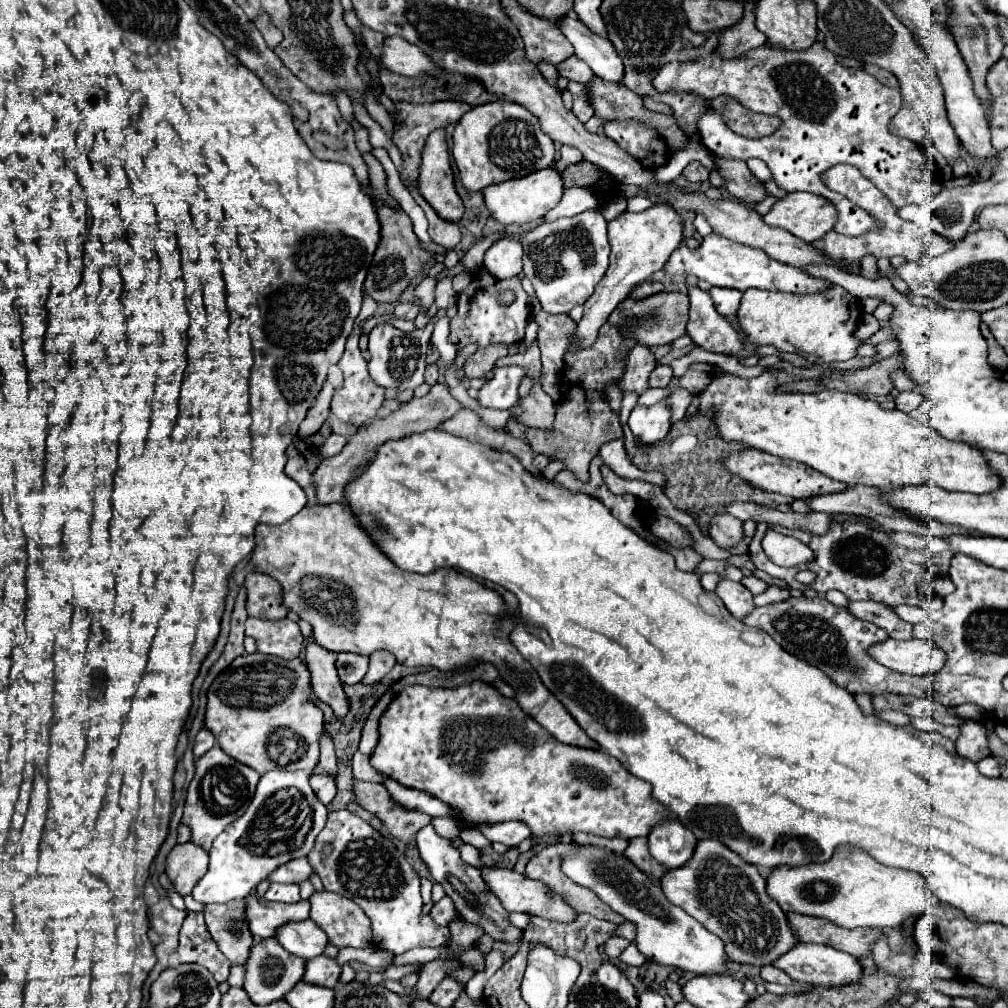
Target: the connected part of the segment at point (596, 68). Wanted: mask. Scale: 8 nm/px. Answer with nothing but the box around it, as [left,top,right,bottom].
[556,16,624,82]

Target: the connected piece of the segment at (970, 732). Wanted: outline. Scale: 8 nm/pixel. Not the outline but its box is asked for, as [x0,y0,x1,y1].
[956,720,988,762]

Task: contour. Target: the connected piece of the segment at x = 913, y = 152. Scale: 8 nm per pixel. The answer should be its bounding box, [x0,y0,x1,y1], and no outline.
[652,42,940,236]

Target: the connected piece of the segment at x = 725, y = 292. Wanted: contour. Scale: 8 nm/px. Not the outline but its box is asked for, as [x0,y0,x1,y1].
[710,288,742,318]

